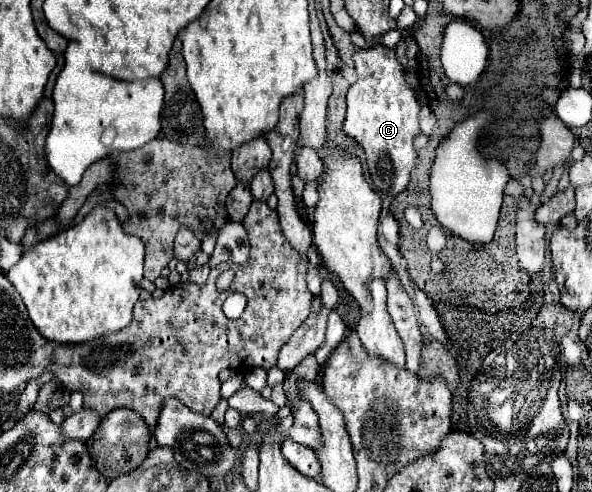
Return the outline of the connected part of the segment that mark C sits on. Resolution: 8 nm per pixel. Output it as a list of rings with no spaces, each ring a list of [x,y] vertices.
[[[375,45],[371,49],[357,49],[353,55],[357,81],[347,91],[347,117],[343,131],[353,137],[367,155],[367,167],[375,189],[387,195],[399,195],[415,167],[413,139],[419,133],[419,103],[413,89],[405,81],[405,69],[397,61],[393,49]]]

